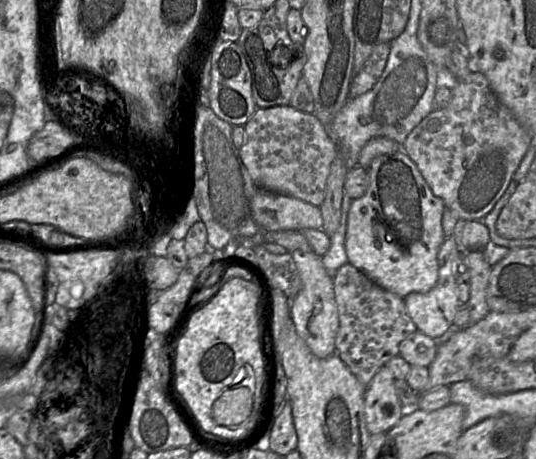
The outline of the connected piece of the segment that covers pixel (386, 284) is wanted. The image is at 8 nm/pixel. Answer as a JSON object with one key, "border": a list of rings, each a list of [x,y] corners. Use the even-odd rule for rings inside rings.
{"border":[[[402,149],[393,153],[375,157],[366,169],[369,178],[369,186],[364,196],[352,201],[347,221],[347,232],[345,238],[345,251],[348,257],[348,262],[363,272],[378,286],[390,291],[402,298],[405,298],[409,293],[420,292],[425,293],[430,291],[438,280],[438,251],[445,240],[442,228],[442,215],[445,208],[444,201],[437,197],[426,180],[423,178],[416,164],[411,160],[408,154]]]}

